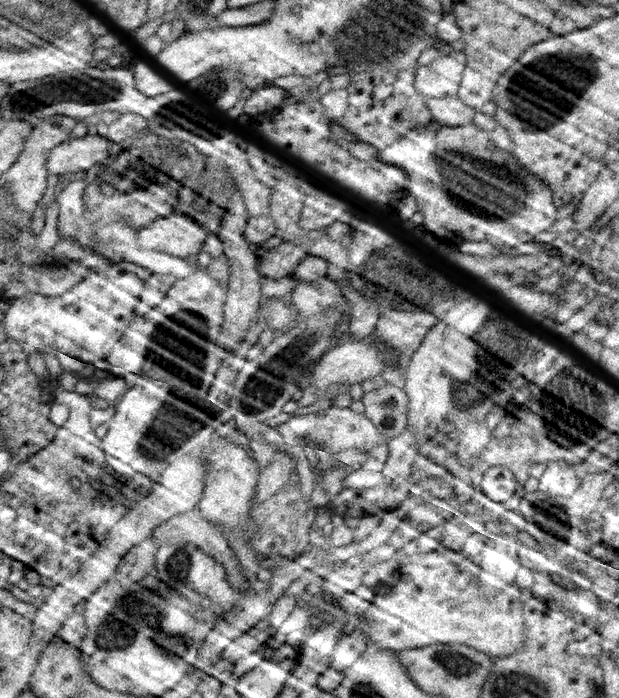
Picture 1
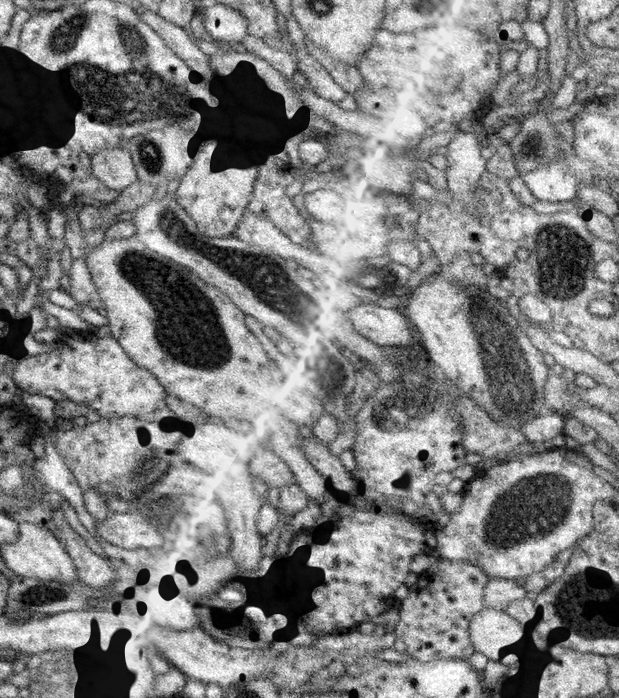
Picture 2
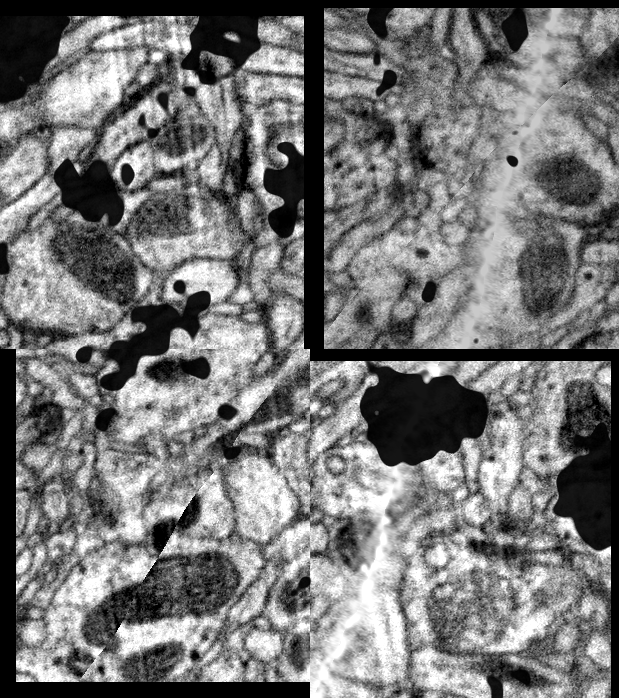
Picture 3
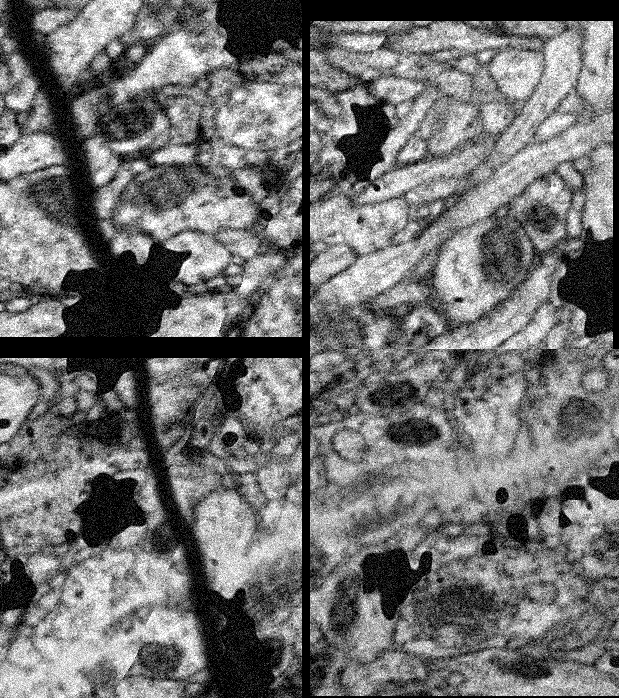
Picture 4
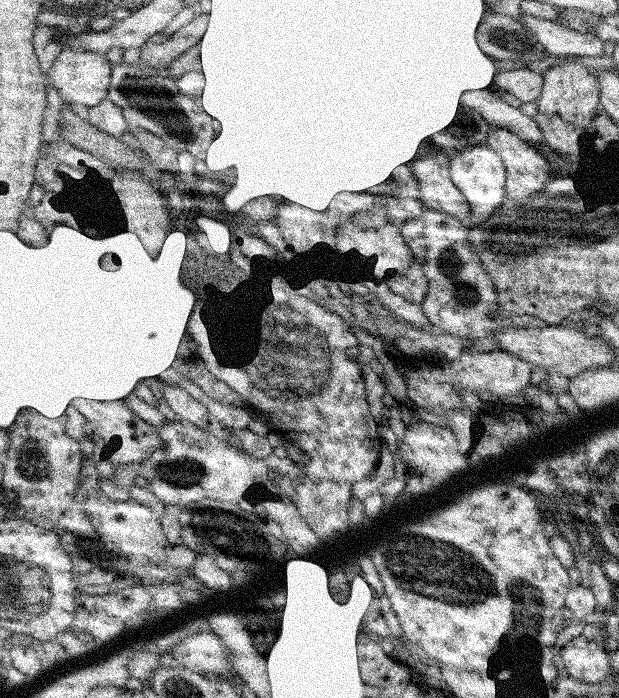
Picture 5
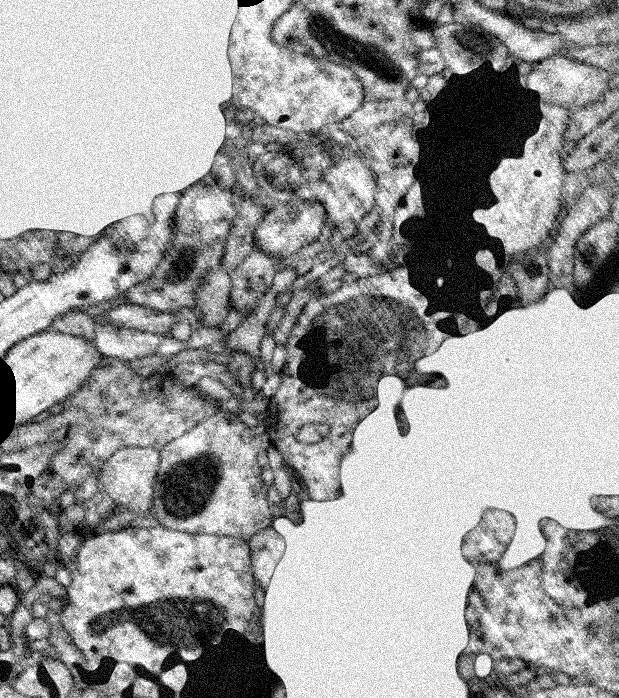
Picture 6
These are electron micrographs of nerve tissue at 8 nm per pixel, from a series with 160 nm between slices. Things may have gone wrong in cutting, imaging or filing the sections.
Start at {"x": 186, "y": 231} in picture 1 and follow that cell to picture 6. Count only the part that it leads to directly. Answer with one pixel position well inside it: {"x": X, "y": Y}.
{"x": 288, "y": 227}

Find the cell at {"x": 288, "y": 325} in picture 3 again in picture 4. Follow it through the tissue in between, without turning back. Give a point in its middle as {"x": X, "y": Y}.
{"x": 168, "y": 200}

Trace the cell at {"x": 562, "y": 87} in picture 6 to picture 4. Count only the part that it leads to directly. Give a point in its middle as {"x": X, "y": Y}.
{"x": 517, "y": 73}

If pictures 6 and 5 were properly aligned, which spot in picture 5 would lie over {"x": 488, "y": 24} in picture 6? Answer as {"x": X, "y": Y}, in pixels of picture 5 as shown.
{"x": 142, "y": 22}

